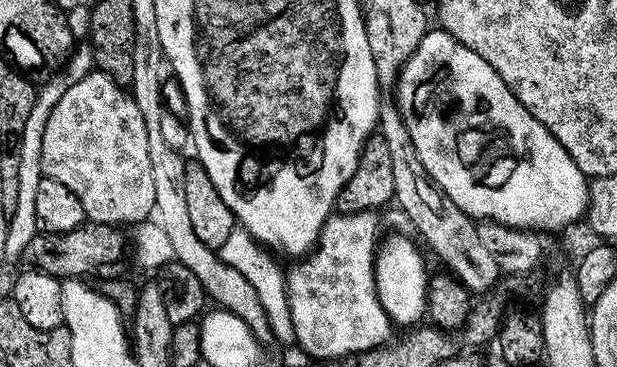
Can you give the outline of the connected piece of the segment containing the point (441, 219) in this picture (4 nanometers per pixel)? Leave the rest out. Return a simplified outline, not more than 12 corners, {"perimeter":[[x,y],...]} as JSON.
{"perimeter":[[382,105],[393,202],[481,296],[503,273],[478,223],[443,193],[396,105]]}

